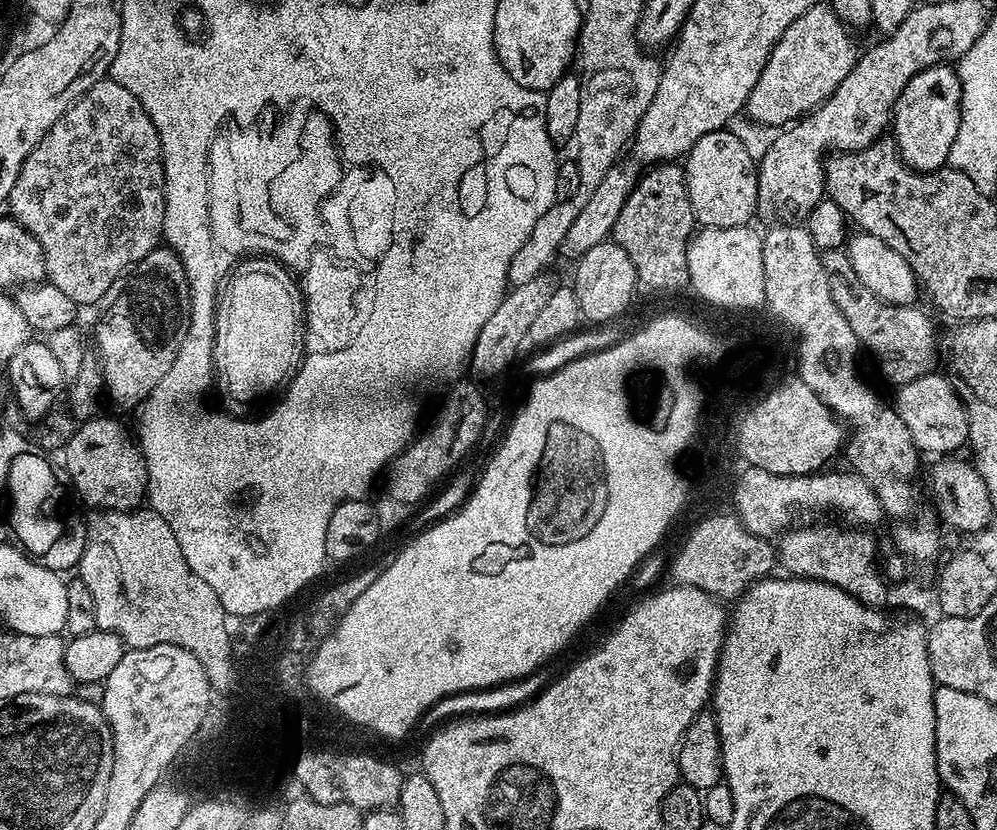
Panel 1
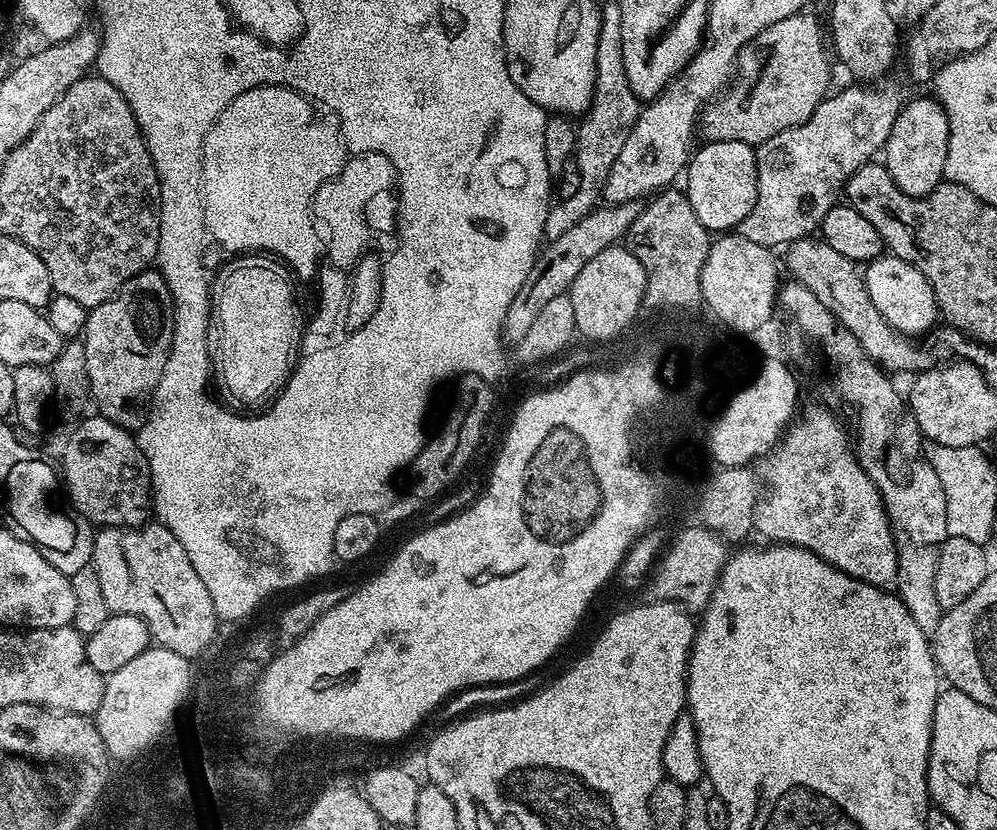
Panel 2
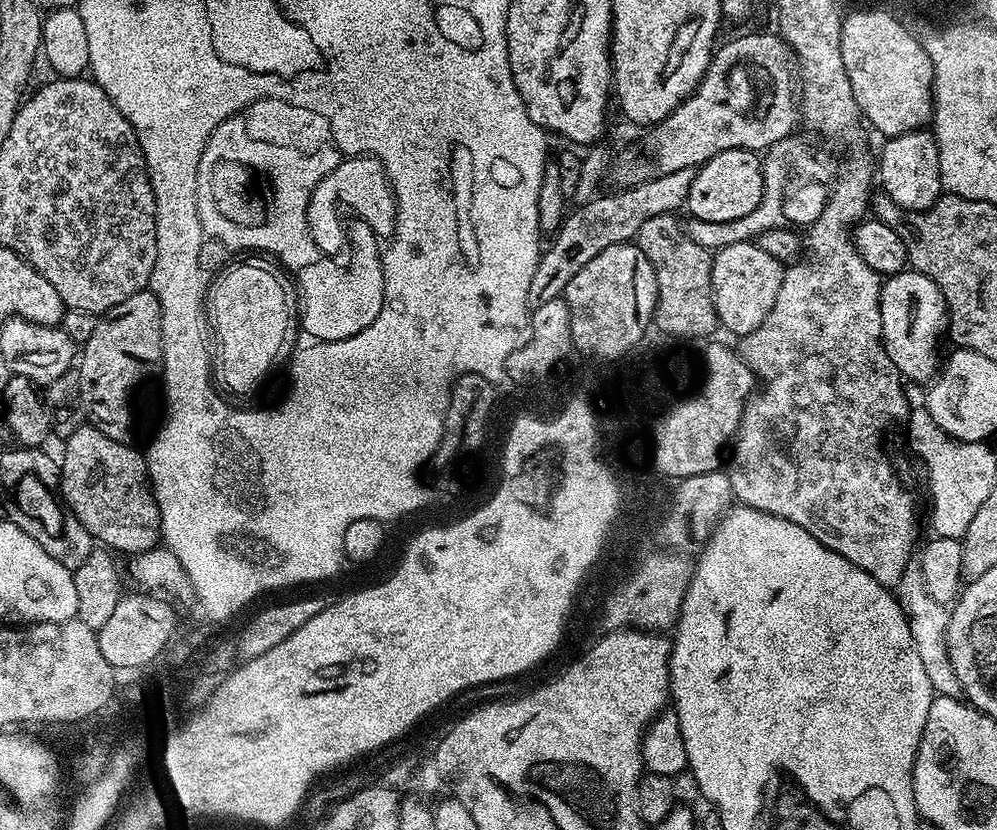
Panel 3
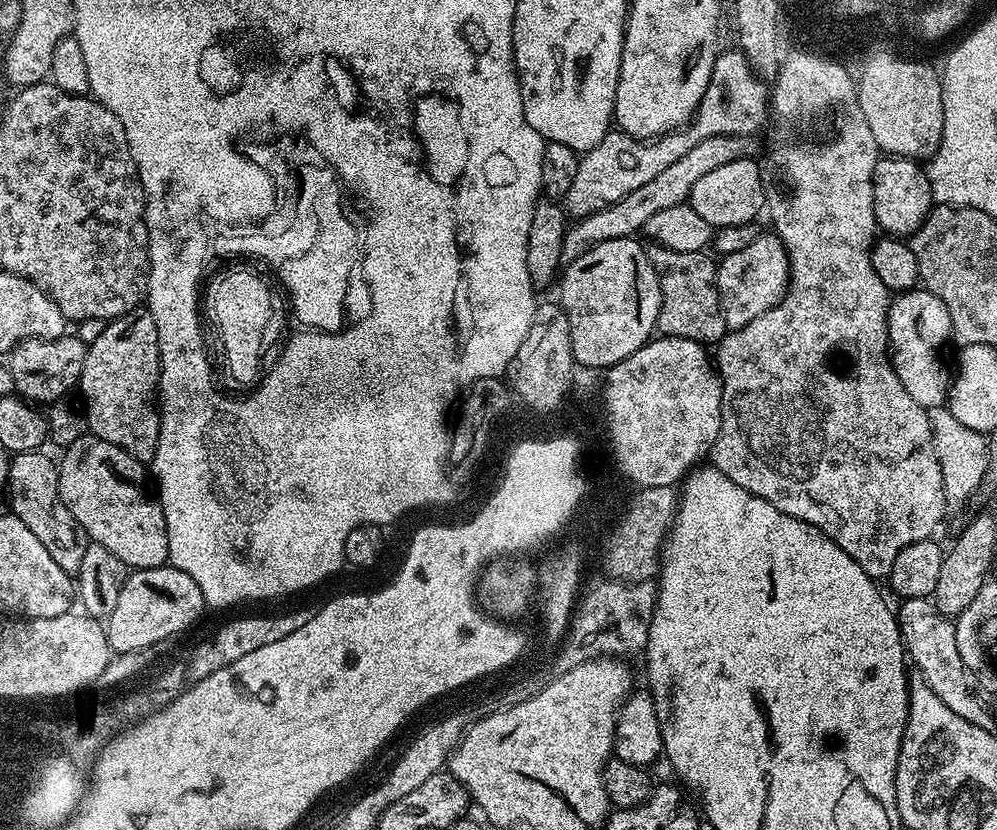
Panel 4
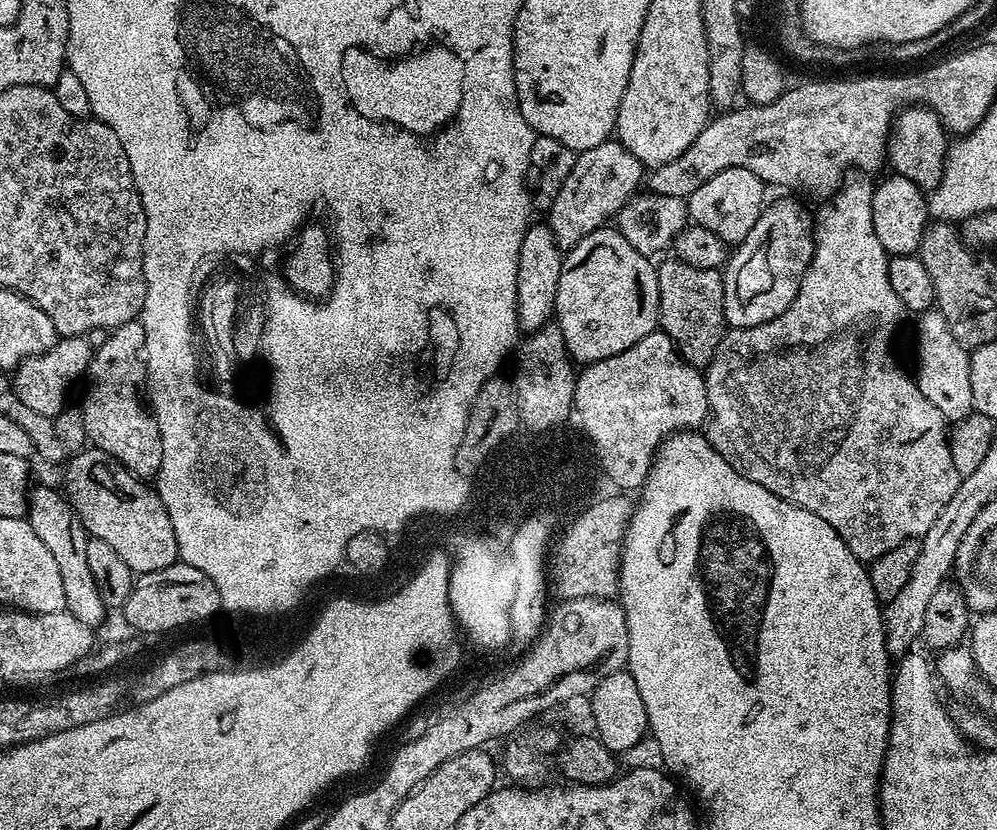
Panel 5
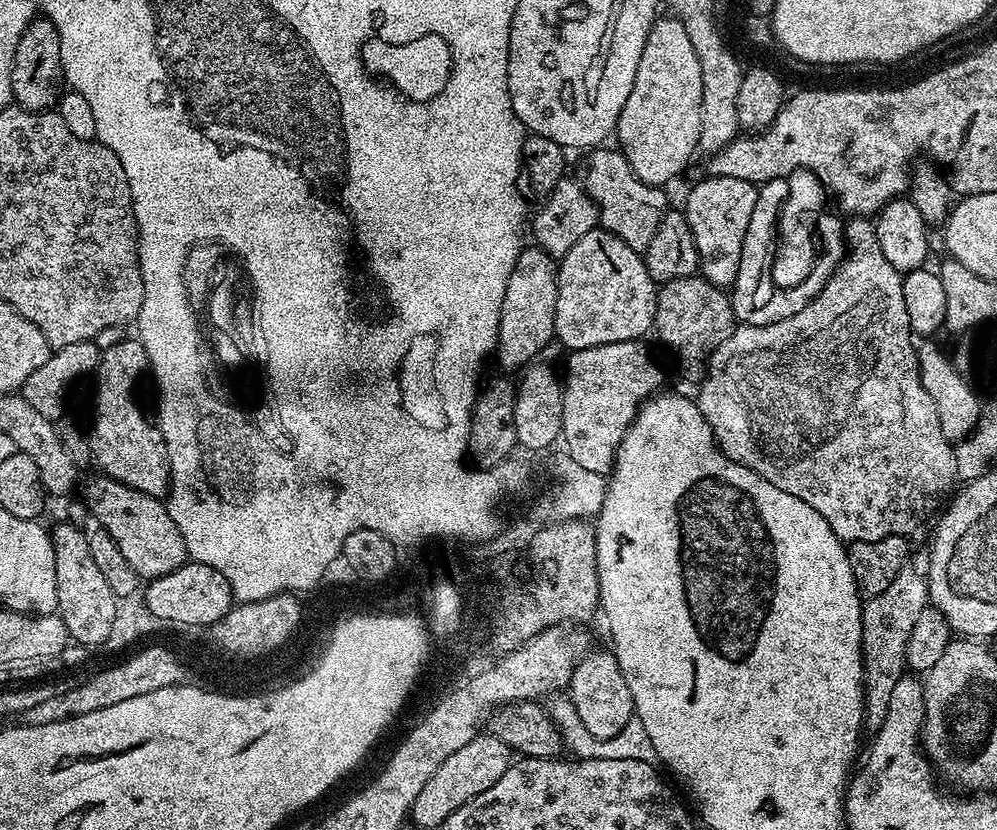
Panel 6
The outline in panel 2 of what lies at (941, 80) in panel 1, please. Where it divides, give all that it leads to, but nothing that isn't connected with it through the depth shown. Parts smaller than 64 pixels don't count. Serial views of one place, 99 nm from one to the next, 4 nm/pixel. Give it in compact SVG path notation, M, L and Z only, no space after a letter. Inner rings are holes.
M931 95L920 96L903 105L890 130L890 138L884 143L882 149L882 163L888 169L890 178L908 196L925 196L939 186L944 180L944 167L946 166L946 150L950 142L950 126L944 113L944 107L939 100Z

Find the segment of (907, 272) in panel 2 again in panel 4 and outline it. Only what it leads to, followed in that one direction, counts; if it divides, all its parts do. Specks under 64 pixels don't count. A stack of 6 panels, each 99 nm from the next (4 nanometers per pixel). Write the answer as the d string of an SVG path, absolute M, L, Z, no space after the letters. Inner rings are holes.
M917 286L911 292L901 292L889 303L888 306L888 343L890 345L890 359L892 369L898 374L898 382L918 402L924 409L943 405L948 398L950 376L944 373L944 368L940 365L940 347L952 334L952 323L950 314L946 306L938 296L928 291L923 286Z

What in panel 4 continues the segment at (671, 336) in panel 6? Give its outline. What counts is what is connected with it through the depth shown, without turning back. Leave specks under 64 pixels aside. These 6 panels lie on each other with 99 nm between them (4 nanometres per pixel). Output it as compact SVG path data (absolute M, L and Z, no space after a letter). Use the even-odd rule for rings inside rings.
M659 246L649 247L647 254L660 283L660 313L656 319L659 331L666 336L690 338L705 346L723 340L729 326L720 305L716 281L717 261L704 252L683 252Z

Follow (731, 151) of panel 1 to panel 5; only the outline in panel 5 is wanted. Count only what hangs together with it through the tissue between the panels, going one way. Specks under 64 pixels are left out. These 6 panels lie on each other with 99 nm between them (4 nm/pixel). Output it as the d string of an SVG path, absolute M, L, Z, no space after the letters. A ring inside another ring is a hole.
M722 170L714 174L714 178L702 182L702 186L686 198L688 215L695 223L706 226L706 230L713 232L725 246L735 246L744 241L746 234L750 234L754 222L762 214L766 205L764 191L764 181L758 178L758 174L750 174L750 170Z

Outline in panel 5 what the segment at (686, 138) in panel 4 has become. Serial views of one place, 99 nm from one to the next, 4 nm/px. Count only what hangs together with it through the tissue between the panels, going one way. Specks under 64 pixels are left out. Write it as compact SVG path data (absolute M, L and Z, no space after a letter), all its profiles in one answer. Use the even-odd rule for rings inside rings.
M615 138L579 153L570 174L566 174L566 182L562 182L558 194L546 209L547 226L561 249L573 248L586 238L586 234L605 227L619 213L622 205L637 193L639 188L636 187L639 184L641 187L645 176L644 165Z

